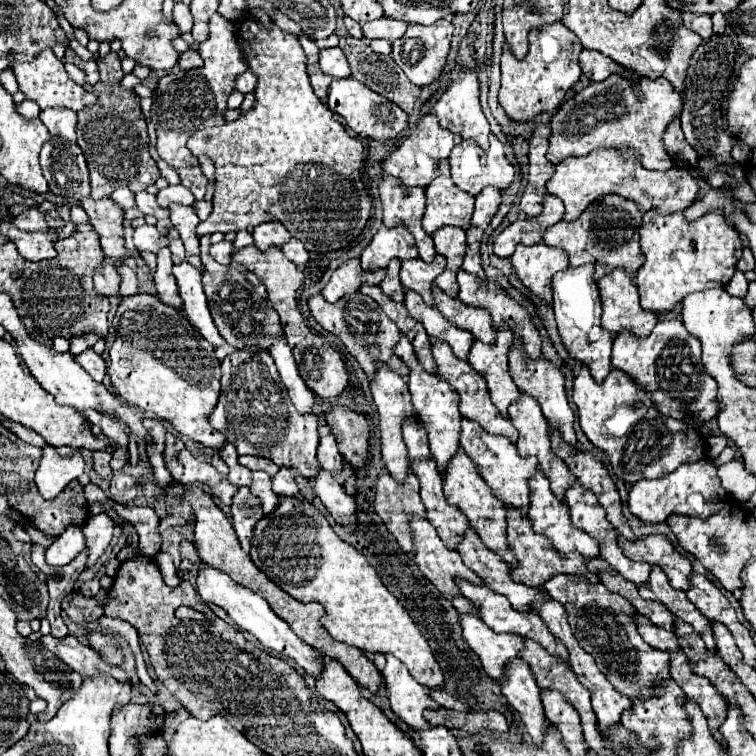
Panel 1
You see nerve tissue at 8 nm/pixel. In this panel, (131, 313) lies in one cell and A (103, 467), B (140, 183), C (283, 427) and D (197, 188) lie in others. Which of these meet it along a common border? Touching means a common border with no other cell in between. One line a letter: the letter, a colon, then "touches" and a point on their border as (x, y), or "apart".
A: apart
B: apart
C: touches (215, 406)
D: apart

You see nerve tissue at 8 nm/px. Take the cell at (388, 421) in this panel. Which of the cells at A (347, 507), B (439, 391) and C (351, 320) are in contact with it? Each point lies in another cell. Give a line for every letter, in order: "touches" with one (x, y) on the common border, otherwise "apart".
A: apart
B: touches (410, 396)
C: touches (389, 367)

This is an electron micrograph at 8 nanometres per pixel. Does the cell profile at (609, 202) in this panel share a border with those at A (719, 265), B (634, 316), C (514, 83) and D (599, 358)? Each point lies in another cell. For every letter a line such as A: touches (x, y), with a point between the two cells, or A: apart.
A: touches (640, 245)
B: touches (614, 269)
C: apart
D: touches (586, 263)

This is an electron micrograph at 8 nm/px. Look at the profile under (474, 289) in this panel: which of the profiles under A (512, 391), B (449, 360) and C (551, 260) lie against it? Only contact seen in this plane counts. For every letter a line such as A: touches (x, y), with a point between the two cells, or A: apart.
A: touches (504, 325)
B: apart
C: apart

